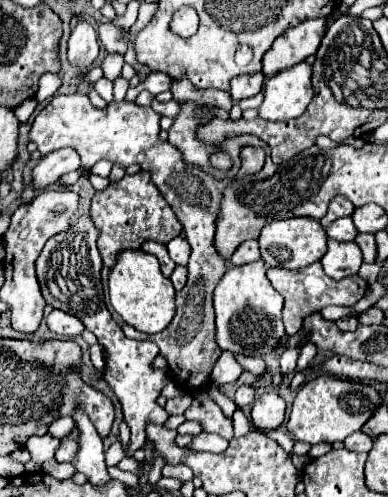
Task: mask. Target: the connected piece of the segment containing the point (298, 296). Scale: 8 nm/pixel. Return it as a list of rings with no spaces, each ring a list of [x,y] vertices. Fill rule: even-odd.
[[[319,261],[313,263],[313,265],[307,265],[303,269],[297,269],[297,271],[289,271],[289,269],[281,269],[281,267],[269,267],[267,277],[273,283],[273,287],[285,297],[283,325],[285,325],[285,331],[289,335],[295,335],[301,329],[303,319],[307,315],[311,315],[313,311],[319,311],[327,305],[345,305],[345,307],[349,307],[349,305],[357,303],[367,291],[367,283],[359,275],[347,277],[343,281],[335,281],[335,279],[327,277],[323,273],[323,265]]]

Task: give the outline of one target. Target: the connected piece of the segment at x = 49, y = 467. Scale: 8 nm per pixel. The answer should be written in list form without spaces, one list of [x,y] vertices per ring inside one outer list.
[[[51,459],[43,464],[43,472],[59,480],[70,479],[77,471],[71,463],[58,463]]]

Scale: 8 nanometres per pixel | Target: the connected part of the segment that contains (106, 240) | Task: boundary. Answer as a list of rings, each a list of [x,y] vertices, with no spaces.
[[[139,171],[137,175],[125,175],[121,181],[109,183],[107,189],[97,191],[91,201],[91,221],[99,231],[97,247],[107,267],[113,267],[115,255],[121,249],[139,249],[143,241],[149,239],[169,243],[181,233],[181,223],[145,171]]]

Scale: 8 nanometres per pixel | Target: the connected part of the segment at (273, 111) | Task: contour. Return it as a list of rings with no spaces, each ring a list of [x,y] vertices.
[[[303,61],[265,81],[265,101],[259,107],[259,117],[267,121],[295,119],[305,113],[313,99],[311,87],[313,67]]]

